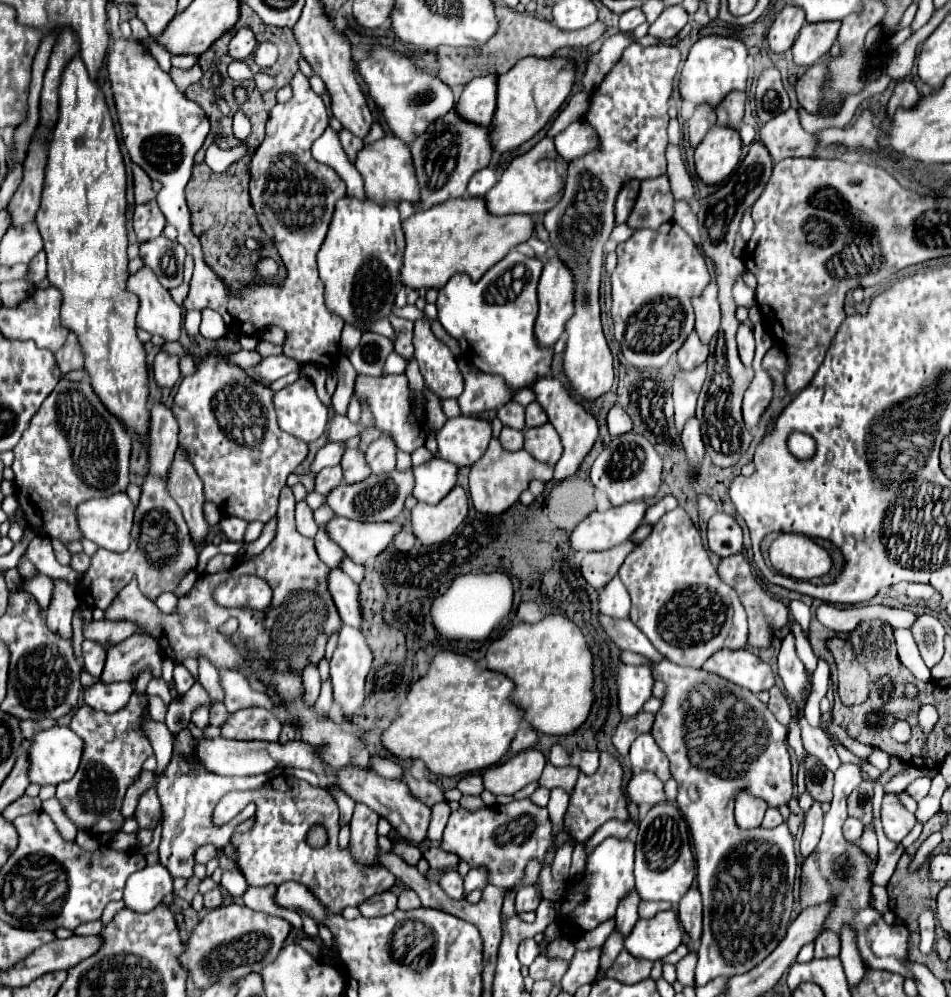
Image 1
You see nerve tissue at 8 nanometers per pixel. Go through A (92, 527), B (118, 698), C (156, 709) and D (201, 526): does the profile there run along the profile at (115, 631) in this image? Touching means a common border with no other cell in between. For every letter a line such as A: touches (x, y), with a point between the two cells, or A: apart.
A: apart
B: apart
C: apart
D: apart

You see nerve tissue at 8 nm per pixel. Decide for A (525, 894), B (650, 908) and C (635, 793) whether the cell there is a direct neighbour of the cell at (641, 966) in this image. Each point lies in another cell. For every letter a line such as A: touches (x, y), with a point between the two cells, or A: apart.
A: apart
B: apart
C: apart

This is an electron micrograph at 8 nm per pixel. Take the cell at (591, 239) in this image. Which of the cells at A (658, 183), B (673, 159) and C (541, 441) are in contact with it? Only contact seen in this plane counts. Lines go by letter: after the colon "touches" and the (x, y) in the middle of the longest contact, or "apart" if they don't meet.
A: touches (652, 177)
B: touches (665, 158)
C: apart

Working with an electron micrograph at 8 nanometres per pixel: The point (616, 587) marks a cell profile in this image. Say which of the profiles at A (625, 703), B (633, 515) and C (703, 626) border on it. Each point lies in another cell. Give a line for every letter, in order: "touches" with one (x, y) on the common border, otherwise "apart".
A: apart
B: apart
C: touches (628, 593)

